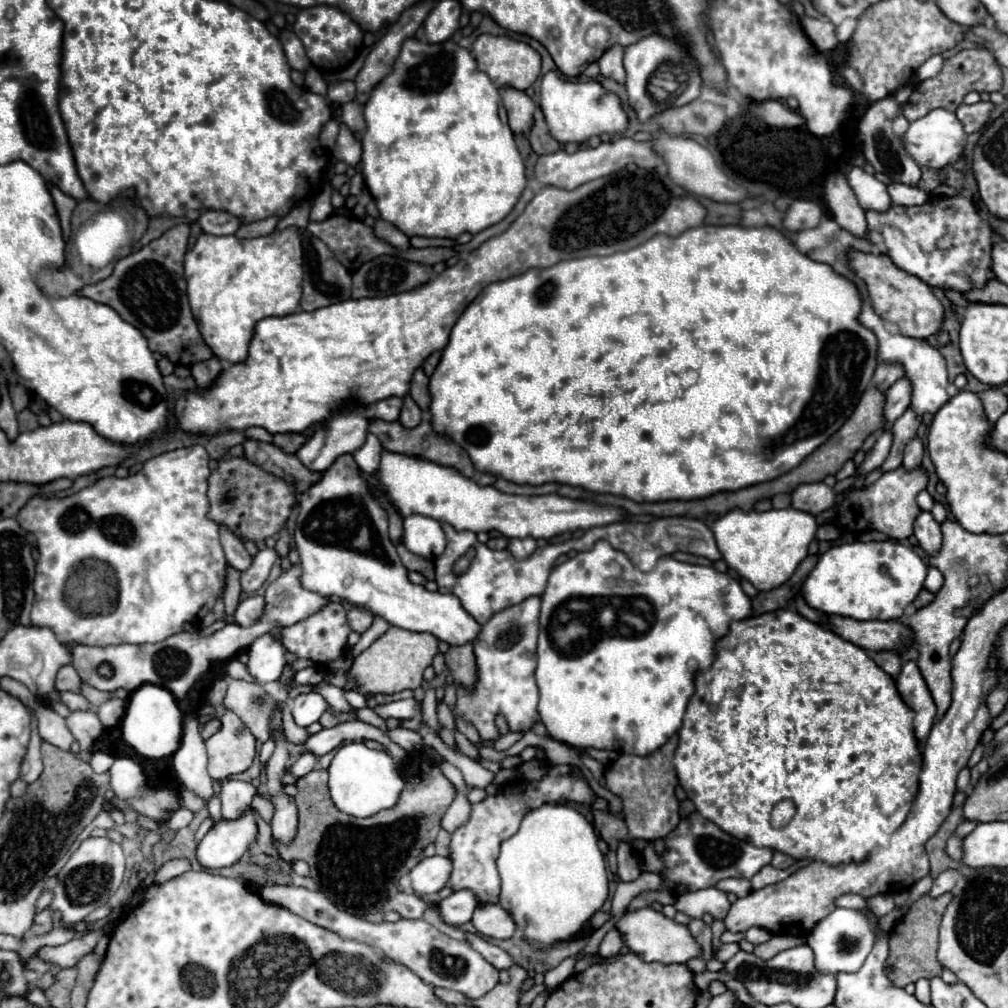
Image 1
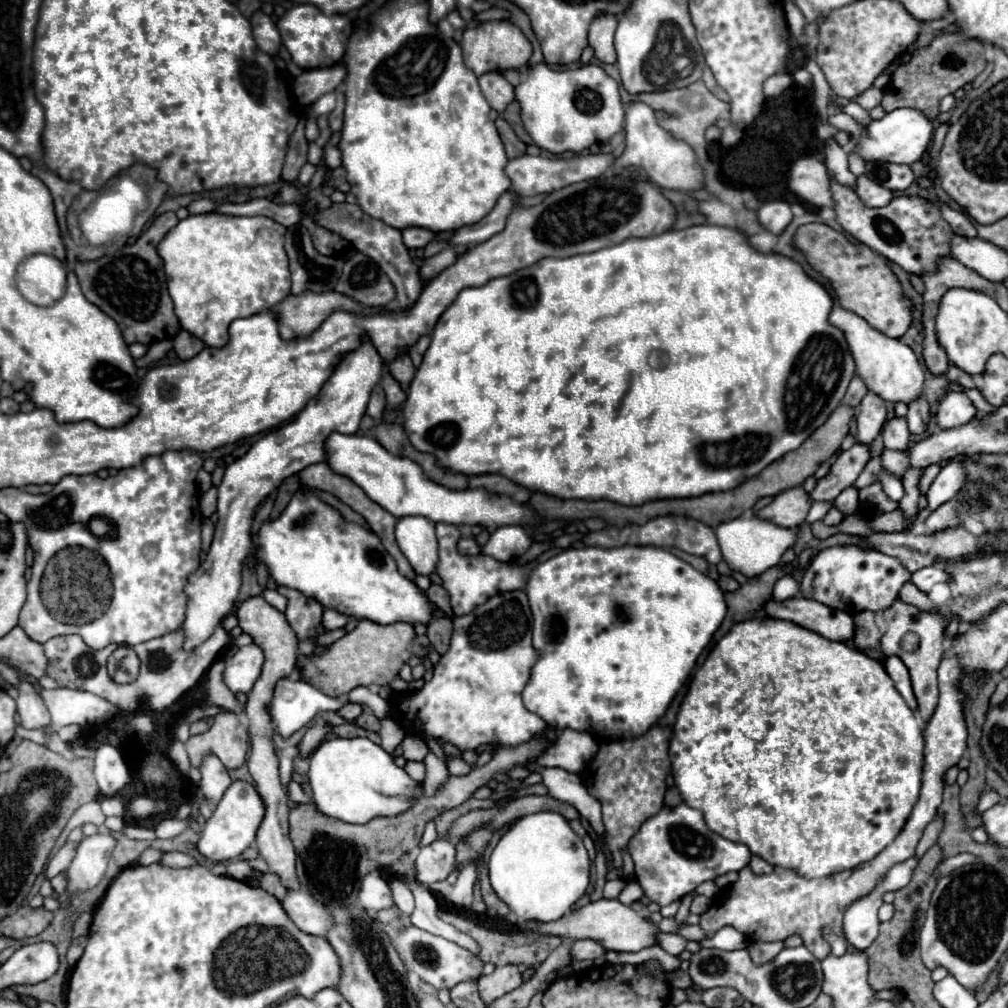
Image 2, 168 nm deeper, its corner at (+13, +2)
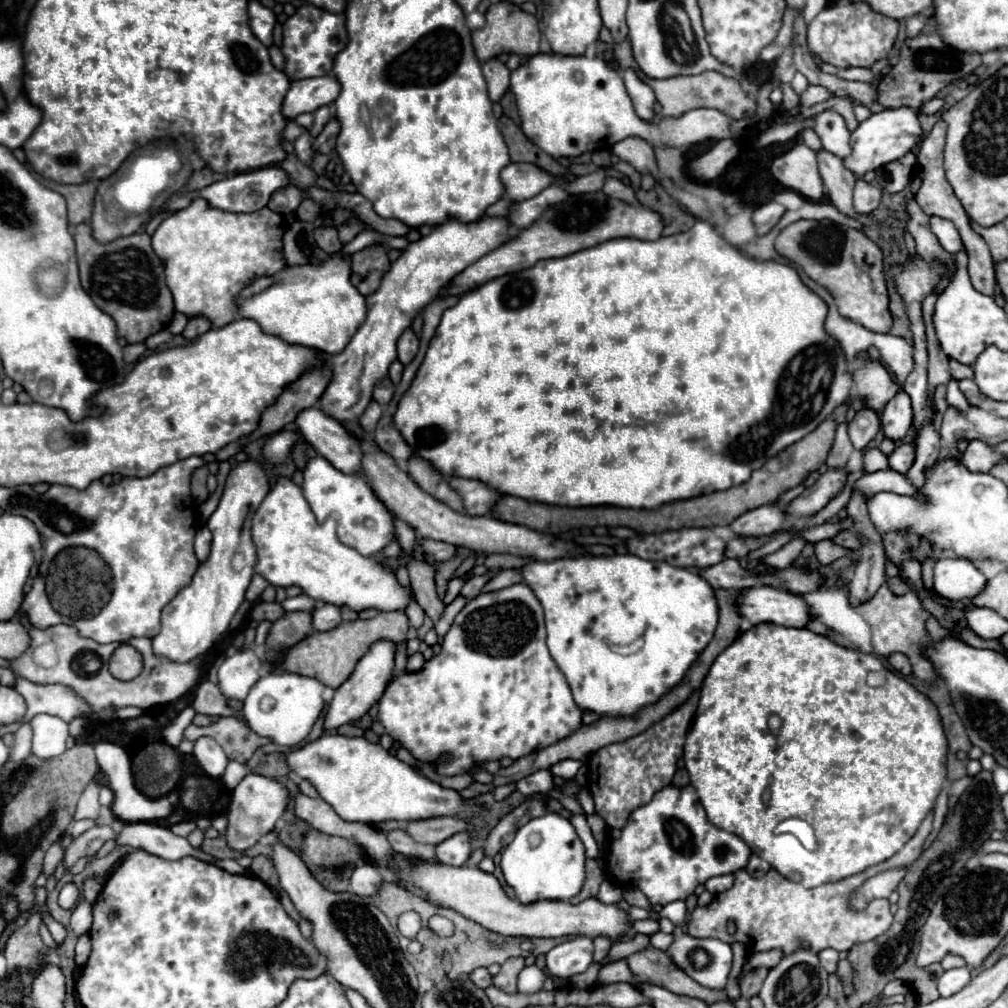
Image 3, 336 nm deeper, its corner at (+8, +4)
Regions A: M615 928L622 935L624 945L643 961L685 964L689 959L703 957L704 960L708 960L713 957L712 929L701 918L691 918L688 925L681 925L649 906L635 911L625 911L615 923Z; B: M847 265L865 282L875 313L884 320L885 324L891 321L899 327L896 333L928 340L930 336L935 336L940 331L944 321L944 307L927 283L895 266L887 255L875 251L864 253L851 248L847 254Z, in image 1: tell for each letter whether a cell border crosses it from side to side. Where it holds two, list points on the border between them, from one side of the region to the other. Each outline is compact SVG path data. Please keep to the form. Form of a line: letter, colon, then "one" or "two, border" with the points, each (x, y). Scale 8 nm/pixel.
A: two, border (687, 925), (690, 934), (700, 947), (702, 956)
B: one

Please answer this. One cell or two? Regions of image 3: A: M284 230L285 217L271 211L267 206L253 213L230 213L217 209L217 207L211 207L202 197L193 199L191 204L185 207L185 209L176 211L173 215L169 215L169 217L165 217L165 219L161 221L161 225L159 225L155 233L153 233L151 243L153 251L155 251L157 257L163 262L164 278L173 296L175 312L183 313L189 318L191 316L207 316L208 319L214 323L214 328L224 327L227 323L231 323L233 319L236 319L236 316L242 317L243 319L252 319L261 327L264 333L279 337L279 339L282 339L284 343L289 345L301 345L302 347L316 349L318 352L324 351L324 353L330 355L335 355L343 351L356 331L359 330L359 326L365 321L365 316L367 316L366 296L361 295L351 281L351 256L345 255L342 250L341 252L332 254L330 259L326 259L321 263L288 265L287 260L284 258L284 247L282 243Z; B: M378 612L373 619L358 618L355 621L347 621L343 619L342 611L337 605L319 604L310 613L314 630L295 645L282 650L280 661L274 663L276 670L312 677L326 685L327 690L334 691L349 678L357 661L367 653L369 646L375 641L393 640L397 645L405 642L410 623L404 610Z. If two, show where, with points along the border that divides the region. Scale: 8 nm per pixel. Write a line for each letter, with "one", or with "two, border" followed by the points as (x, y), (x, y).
A: two, border (287, 265), (272, 274), (255, 276), (234, 299), (236, 315)
B: two, border (343, 619), (328, 630), (313, 630)

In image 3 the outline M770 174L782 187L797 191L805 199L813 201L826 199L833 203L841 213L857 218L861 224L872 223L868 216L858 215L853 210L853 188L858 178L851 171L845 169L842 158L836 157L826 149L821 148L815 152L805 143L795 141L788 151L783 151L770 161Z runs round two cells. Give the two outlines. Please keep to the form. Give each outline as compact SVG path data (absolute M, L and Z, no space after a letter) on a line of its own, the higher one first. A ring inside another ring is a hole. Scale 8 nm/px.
M800 141L770 161L770 174L782 187L797 191L805 199L824 200L816 152Z
M826 149L816 152L820 179L823 180L825 199L833 203L841 213L857 218L861 224L872 223L866 215L858 215L853 210L853 188L858 178L845 169L843 160Z

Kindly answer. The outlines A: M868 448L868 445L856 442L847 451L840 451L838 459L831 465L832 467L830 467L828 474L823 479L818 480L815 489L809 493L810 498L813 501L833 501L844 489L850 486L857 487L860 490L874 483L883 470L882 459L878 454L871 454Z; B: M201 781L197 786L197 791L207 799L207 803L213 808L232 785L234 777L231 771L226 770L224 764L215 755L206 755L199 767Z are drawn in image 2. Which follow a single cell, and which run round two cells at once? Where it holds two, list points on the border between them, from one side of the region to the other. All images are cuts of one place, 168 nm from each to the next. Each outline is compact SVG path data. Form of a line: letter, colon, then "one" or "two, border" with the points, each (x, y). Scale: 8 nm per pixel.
A: two, border (872, 454), (862, 470), (853, 485)
B: one

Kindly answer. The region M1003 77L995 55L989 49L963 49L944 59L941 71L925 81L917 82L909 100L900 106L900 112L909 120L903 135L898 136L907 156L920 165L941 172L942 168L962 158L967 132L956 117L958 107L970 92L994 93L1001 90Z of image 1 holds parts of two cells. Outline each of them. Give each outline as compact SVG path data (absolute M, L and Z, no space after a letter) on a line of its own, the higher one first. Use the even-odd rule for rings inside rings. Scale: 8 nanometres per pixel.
M963 49L959 53L952 54L951 57L944 59L941 71L935 77L917 82L909 100L900 106L900 112L909 122L920 119L927 115L929 111L938 108L956 113L967 93L999 92L1002 84L1001 67L997 65L995 55L989 49Z
M938 108L929 111L920 119L910 121L905 133L898 138L907 156L911 156L917 165L941 172L942 168L952 166L956 160L962 158L967 135L956 113Z

